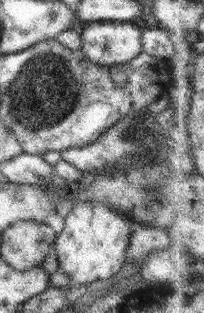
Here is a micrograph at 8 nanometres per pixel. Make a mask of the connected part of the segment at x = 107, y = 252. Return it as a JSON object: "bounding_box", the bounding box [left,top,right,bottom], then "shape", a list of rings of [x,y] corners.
{"bounding_box":[52,200,130,286],"shape":[[[88,200],[72,202],[72,208],[64,218],[63,229],[55,236],[52,247],[59,271],[69,277],[70,286],[87,286],[91,281],[111,279],[122,268],[130,223],[128,215],[113,211],[102,203]]]}

